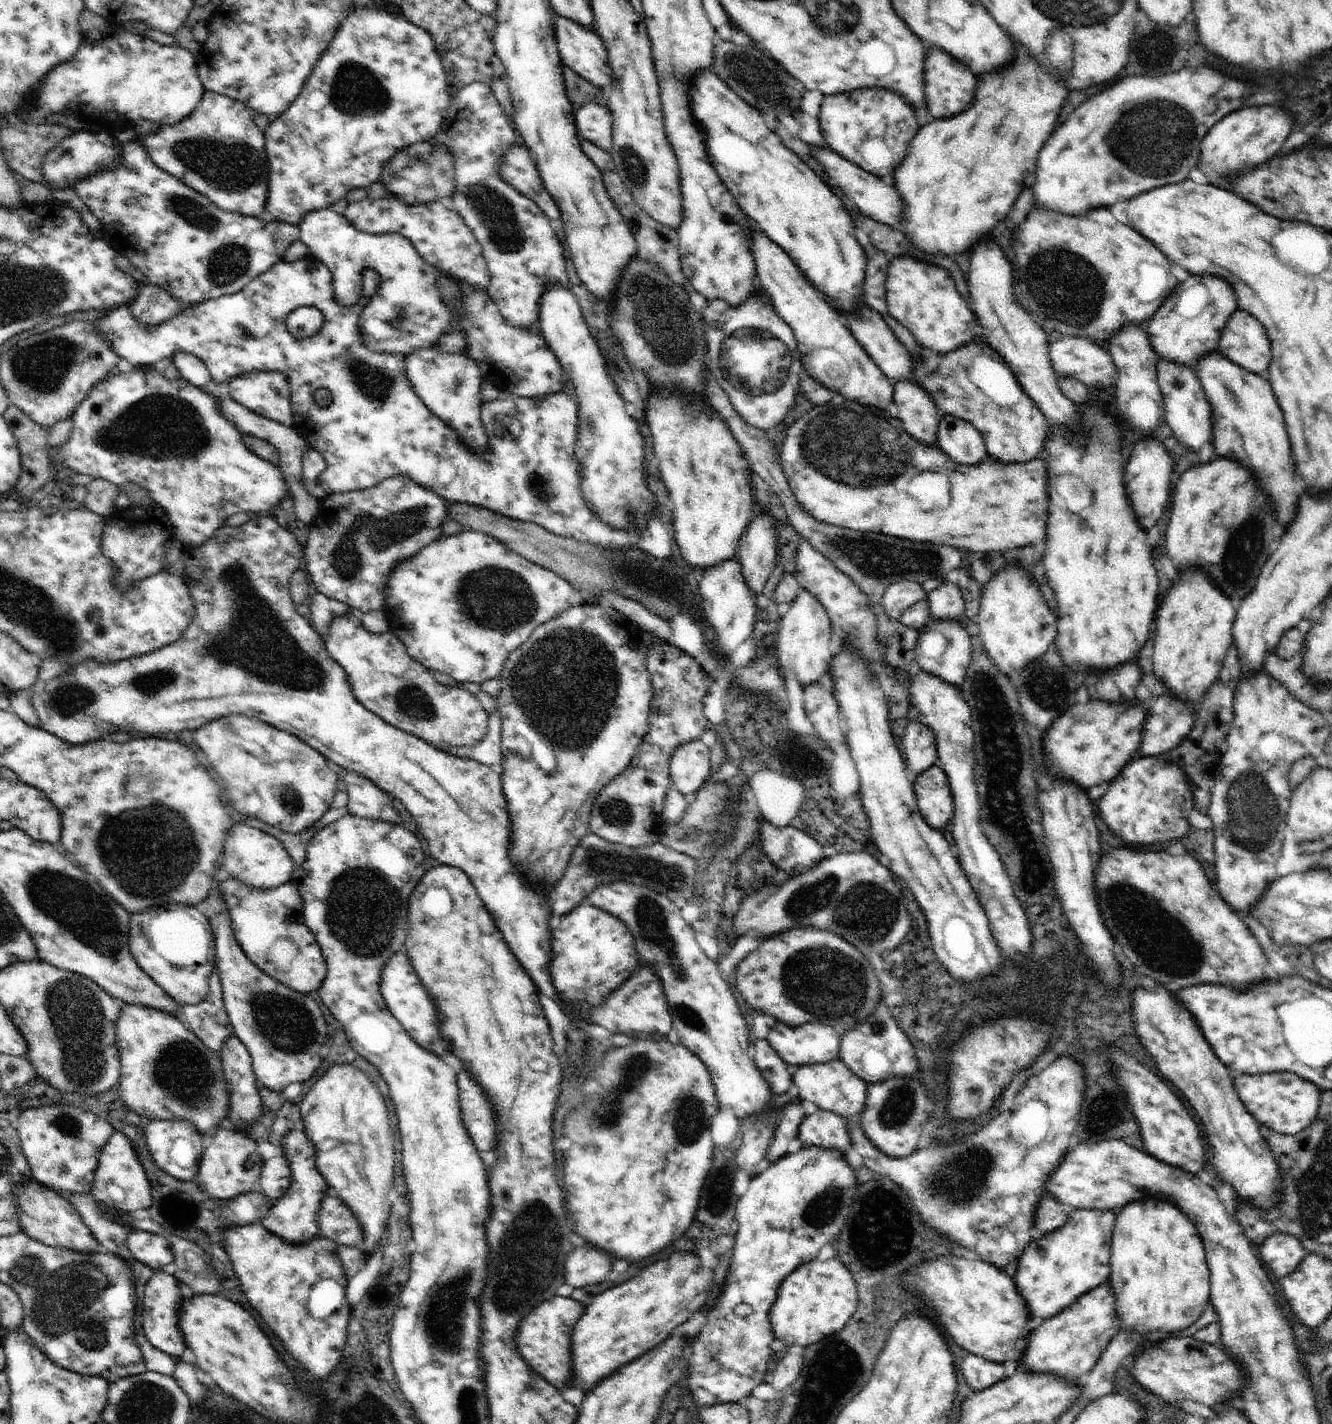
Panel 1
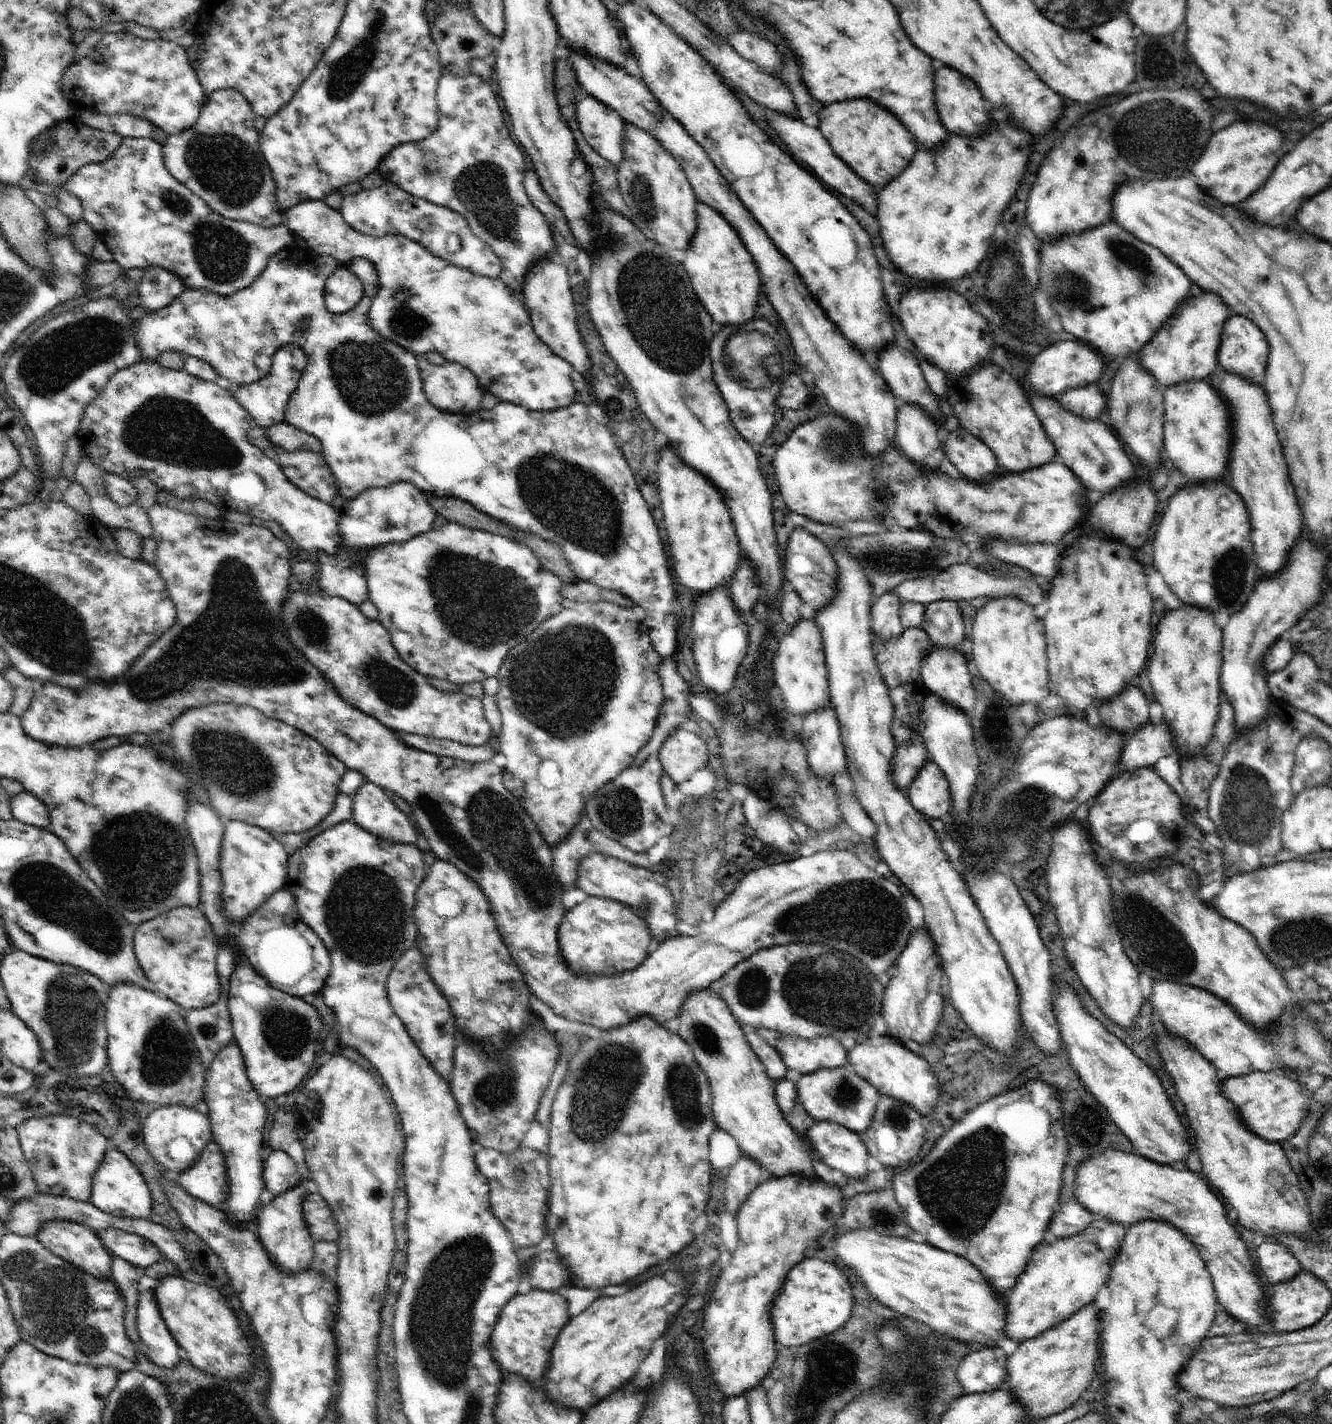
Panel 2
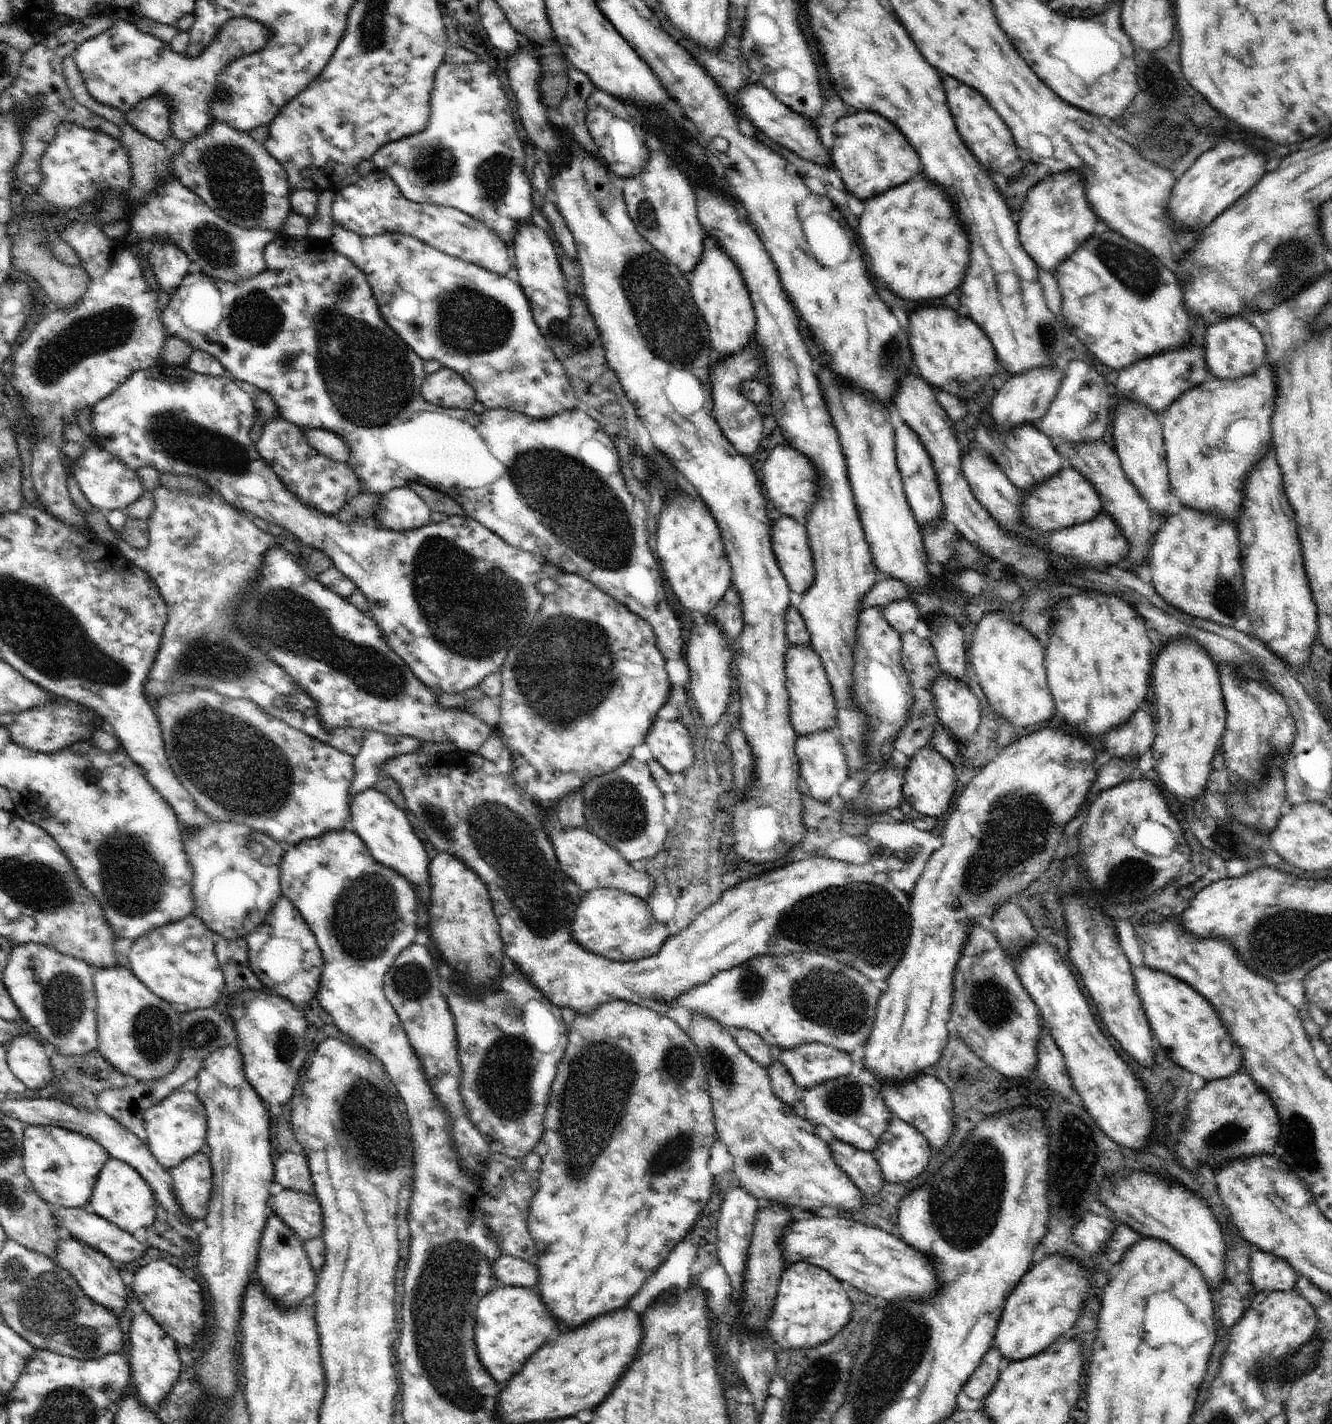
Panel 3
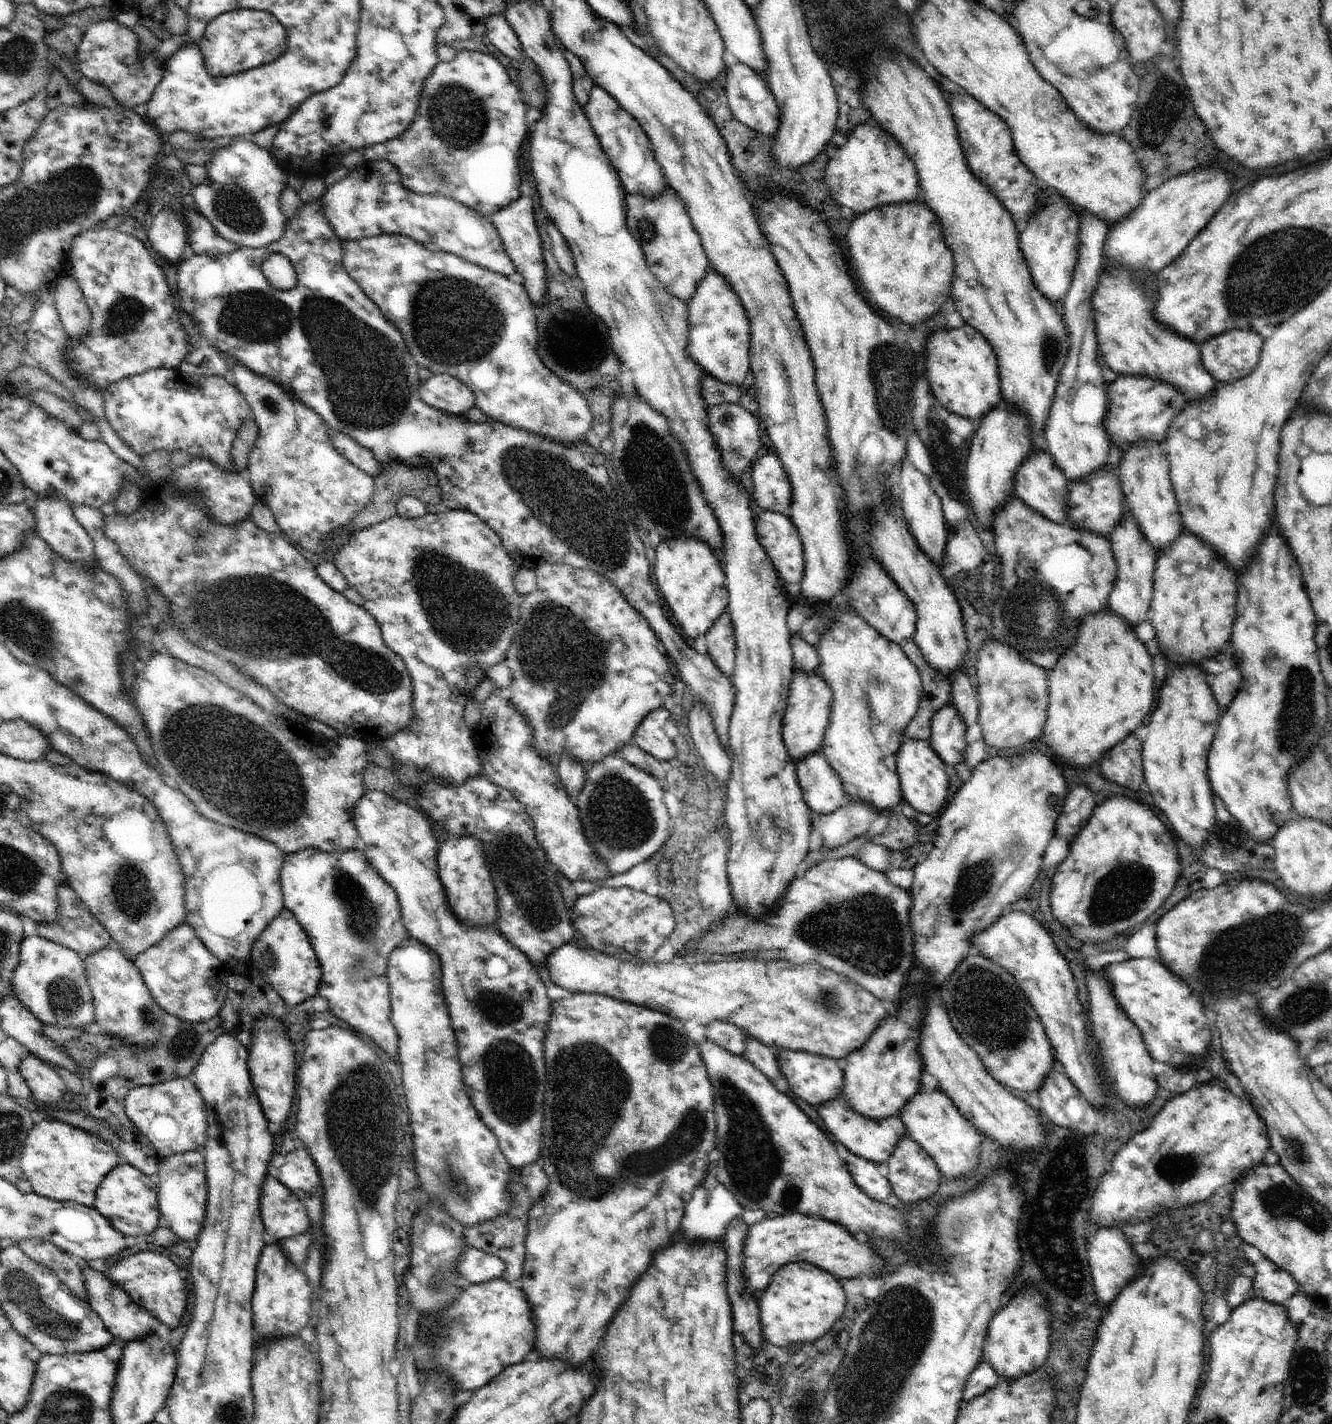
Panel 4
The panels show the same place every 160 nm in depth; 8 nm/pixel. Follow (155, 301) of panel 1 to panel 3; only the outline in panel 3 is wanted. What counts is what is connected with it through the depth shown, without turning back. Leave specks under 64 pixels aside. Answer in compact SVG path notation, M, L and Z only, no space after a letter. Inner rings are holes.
M154 241L147 259L158 283L158 290L170 296L178 290L183 278L190 274L189 256L169 241Z

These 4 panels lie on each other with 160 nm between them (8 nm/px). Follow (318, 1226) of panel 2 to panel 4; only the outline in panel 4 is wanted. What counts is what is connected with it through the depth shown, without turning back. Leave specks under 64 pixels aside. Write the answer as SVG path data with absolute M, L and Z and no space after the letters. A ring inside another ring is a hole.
M269 1174L263 1182L260 1212L265 1231L276 1241L289 1239L311 1230L306 1205Z

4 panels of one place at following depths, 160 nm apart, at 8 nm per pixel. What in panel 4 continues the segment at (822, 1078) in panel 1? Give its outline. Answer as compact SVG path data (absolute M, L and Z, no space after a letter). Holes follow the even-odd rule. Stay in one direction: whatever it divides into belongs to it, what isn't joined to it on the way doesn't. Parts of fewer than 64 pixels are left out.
M842 1092L833 1099L815 1107L820 1118L822 1118L822 1122L824 1122L825 1130L836 1138L836 1142L845 1146L852 1154L874 1161L881 1167L894 1152L897 1142L906 1136L904 1123L898 1115L878 1120L864 1117L863 1114L855 1113L855 1110L851 1109Z

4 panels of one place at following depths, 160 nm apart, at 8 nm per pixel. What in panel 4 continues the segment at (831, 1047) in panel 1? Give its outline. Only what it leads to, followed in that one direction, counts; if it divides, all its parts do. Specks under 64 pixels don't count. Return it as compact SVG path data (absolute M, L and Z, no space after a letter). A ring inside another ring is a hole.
M781 1049L778 1052L778 1064L788 1080L793 1094L806 1100L812 1106L821 1105L842 1092L844 1082L843 1061L819 1054Z

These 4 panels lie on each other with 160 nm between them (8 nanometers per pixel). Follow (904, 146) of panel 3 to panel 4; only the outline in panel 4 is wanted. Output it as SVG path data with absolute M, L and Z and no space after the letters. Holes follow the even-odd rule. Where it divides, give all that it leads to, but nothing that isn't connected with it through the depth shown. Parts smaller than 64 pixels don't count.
M870 122L858 124L846 142L837 148L836 154L828 161L823 178L832 198L842 206L842 210L864 214L877 206L892 202L916 200L920 192L920 180L914 162L906 156L902 146L886 130L872 126Z

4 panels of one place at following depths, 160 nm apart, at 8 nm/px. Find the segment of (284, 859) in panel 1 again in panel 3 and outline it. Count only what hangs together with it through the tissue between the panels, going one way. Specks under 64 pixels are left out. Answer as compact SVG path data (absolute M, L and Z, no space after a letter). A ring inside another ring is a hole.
M215 821L212 824L209 824L203 829L191 829L183 828L183 839L185 840L185 849L186 854L191 862L191 865L194 867L194 876L193 876L193 897L195 898L195 915L198 915L202 922L206 923L208 928L211 928L218 936L226 937L227 939L237 939L238 937L244 937L249 932L252 932L262 924L266 913L273 908L274 903L282 896L281 894L281 884L280 884L280 875L281 875L281 862L282 857L285 851L282 849L280 843L277 843L273 838L270 838L267 834L260 832L259 830L254 830L250 826L243 825L242 823L235 822L222 822Z

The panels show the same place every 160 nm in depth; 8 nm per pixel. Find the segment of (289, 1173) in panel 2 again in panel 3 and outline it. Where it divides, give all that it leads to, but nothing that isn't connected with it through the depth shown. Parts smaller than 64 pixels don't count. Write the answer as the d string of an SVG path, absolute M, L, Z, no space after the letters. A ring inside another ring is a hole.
M291 1151L274 1159L273 1182L299 1193L315 1194L312 1175L306 1155Z

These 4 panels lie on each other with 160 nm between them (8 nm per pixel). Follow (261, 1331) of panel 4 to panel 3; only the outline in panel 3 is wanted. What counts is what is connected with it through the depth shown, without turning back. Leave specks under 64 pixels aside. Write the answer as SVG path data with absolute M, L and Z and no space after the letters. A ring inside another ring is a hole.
M274 1211L269 1214L259 1242L256 1272L260 1274L258 1278L268 1290L268 1295L281 1307L303 1305L302 1302L310 1298L310 1292L317 1284L317 1274L312 1270L304 1241L296 1236Z

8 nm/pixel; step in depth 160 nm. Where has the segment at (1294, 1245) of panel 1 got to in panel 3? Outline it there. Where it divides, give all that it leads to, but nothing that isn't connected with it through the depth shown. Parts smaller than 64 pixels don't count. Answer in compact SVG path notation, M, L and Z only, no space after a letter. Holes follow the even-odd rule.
M1258 1249L1249 1259L1250 1282L1260 1291L1291 1291L1299 1274L1282 1257Z

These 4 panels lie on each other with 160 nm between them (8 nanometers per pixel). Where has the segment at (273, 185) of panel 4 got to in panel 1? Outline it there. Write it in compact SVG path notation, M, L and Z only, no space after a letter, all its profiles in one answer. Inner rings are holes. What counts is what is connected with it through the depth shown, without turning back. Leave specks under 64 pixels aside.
M205 90L198 106L188 116L136 140L158 168L206 195L219 209L264 217L269 165L265 134L256 127L255 114L245 102Z

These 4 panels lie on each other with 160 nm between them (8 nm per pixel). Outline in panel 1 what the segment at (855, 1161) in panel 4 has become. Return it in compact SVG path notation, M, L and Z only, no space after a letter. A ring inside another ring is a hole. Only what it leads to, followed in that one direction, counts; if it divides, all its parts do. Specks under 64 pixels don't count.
M819 1109L800 1123L797 1137L804 1147L837 1148L846 1155L852 1149L847 1121L835 1112Z

